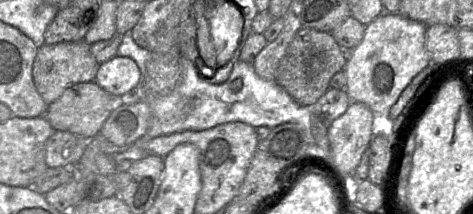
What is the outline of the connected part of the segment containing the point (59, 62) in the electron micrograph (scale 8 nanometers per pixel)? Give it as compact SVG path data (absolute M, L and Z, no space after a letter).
M84 40L44 44L38 48L33 63L34 85L47 105L61 97L70 86L95 80L100 64L91 53L91 45Z

